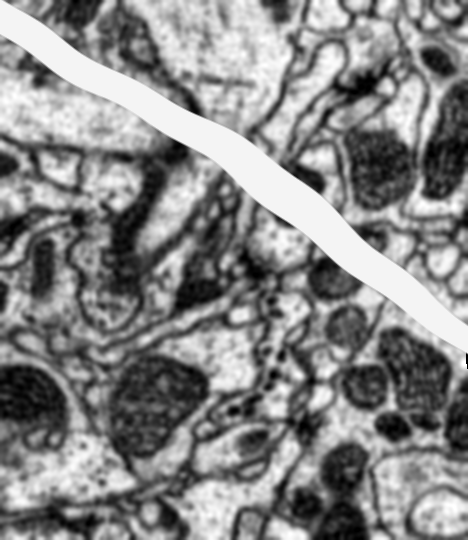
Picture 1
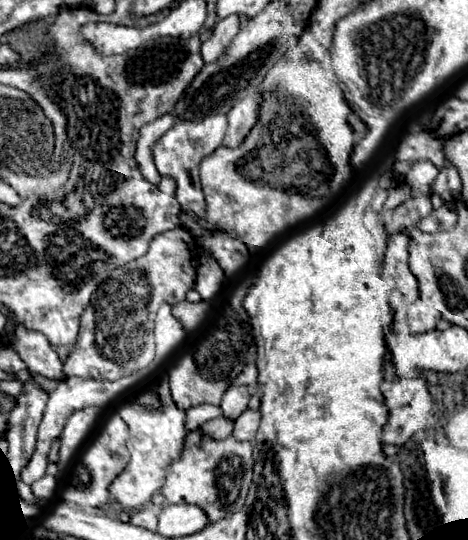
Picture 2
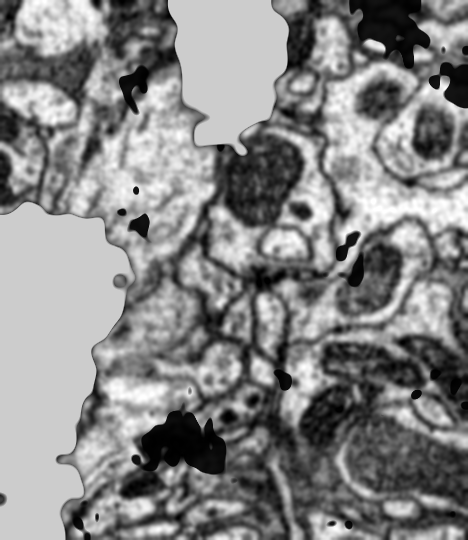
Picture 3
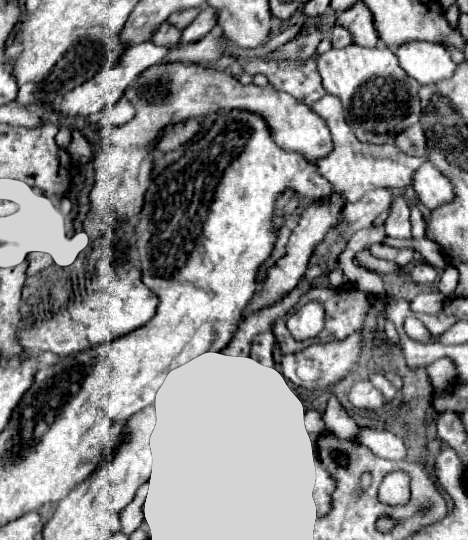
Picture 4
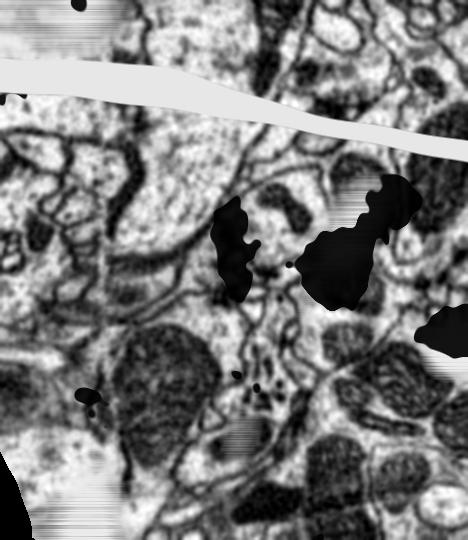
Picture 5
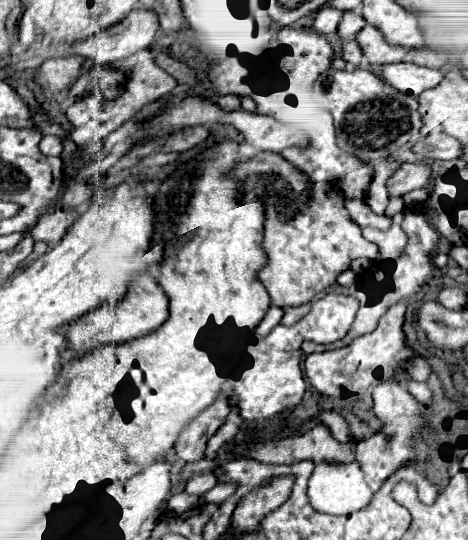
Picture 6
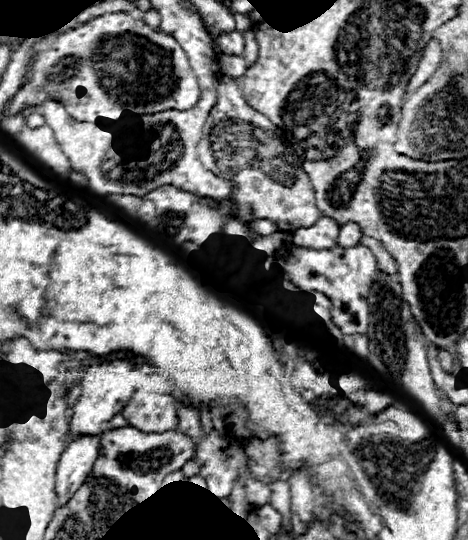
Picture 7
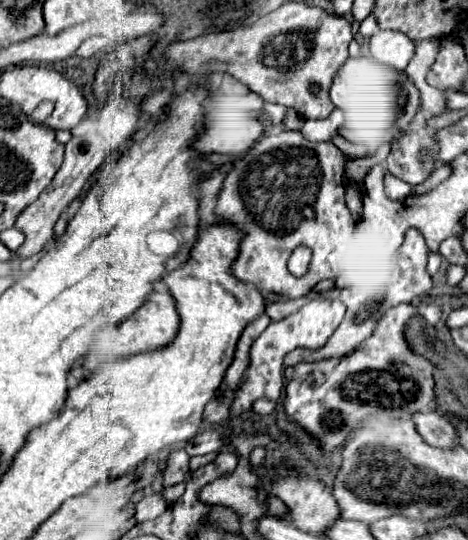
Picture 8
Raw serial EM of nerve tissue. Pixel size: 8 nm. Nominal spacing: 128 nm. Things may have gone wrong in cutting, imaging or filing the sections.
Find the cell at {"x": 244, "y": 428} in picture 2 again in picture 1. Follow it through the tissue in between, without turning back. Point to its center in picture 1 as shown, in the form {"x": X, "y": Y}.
{"x": 301, "y": 93}

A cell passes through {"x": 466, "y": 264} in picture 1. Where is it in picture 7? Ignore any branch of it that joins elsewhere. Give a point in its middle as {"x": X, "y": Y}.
{"x": 231, "y": 41}

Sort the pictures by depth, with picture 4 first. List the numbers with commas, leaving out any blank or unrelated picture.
4, 6, 8, 3, 2, 7, 5, 1

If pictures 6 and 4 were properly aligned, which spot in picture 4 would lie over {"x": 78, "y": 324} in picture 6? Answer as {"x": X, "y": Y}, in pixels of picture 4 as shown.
{"x": 74, "y": 335}

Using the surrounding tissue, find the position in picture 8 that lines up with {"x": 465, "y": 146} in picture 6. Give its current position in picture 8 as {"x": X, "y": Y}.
{"x": 447, "y": 141}

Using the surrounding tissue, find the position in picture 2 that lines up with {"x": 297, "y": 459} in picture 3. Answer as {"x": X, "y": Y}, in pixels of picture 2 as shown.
{"x": 106, "y": 105}

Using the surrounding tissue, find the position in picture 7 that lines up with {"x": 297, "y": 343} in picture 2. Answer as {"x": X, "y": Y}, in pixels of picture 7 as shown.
{"x": 150, "y": 278}

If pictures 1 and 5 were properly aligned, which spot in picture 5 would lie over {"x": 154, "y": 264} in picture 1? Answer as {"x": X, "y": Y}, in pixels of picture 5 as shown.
{"x": 169, "y": 243}

